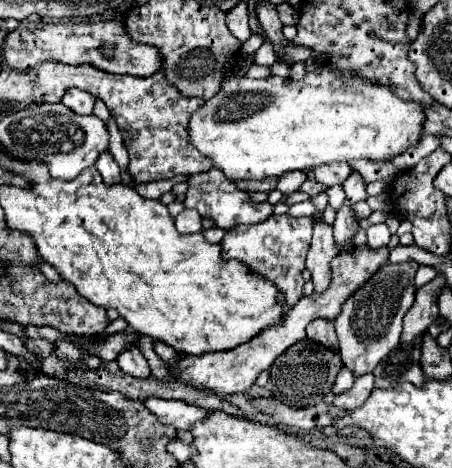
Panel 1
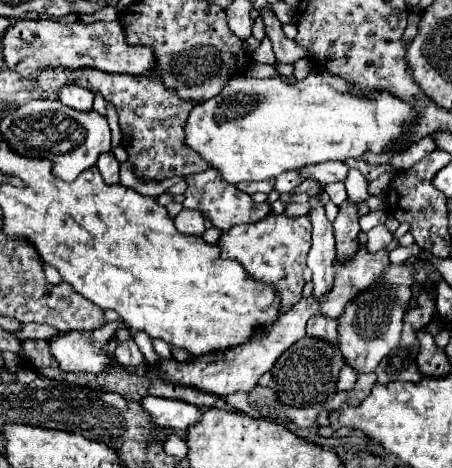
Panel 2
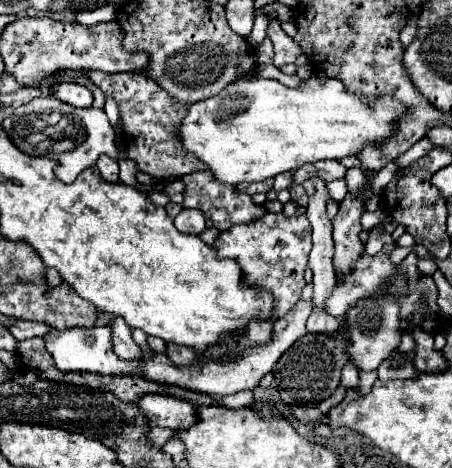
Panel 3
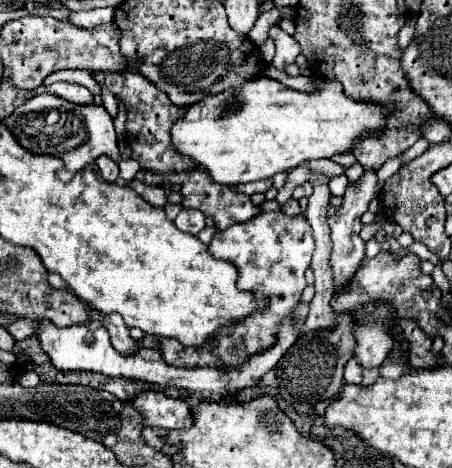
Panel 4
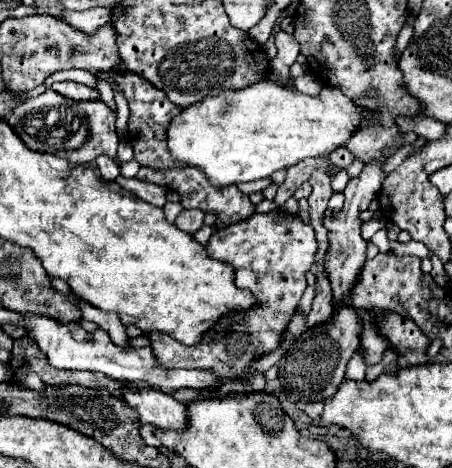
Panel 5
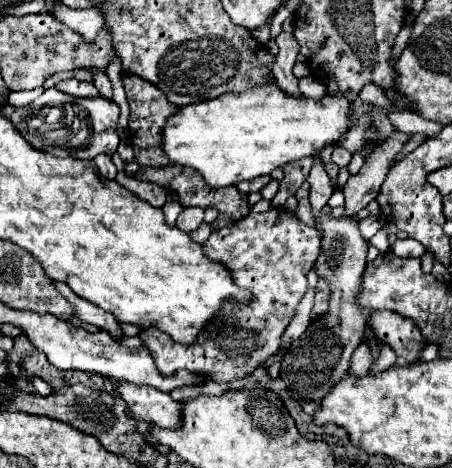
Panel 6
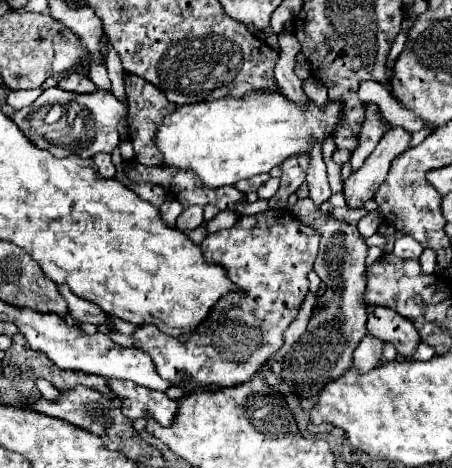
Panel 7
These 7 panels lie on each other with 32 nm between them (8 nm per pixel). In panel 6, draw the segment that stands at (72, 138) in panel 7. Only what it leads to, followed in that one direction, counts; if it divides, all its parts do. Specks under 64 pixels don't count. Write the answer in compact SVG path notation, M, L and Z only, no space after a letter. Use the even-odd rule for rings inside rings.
M48 88L32 104L16 108L10 116L10 122L24 136L24 140L36 150L50 152L56 156L72 156L78 160L92 160L98 154L112 156L116 152L120 142L116 134L118 116L120 116L120 108L112 100L104 100L102 96L80 100L64 92L58 92L56 88ZM54 106L62 110L62 116L56 124L46 124L46 116Z

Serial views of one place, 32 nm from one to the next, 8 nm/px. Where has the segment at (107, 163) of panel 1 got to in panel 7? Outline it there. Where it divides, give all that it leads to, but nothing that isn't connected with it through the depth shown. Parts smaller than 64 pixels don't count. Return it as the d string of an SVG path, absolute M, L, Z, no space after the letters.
M96 154L94 156L94 164L96 164L96 168L98 168L98 172L100 172L102 178L114 178L116 168L114 168L114 164L112 164L112 160L110 160L108 154Z

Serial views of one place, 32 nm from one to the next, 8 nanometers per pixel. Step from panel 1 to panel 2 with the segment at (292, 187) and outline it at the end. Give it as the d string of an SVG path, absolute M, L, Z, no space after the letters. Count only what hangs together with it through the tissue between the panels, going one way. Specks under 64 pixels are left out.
M288 171L276 177L274 189L279 193L291 193L305 180L298 171Z

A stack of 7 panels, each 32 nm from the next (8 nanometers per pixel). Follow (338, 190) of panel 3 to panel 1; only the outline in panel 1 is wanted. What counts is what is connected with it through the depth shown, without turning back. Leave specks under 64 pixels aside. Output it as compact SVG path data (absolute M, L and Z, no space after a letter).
M342 185L331 186L326 190L329 197L329 204L337 211L345 200Z

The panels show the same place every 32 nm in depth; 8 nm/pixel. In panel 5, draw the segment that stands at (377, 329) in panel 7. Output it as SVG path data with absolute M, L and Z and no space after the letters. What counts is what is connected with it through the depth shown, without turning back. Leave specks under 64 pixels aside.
M386 312L380 316L380 330L392 344L392 348L400 354L400 364L414 366L414 364L428 364L430 358L426 354L430 340L426 338L420 328L408 318L402 318L394 312Z

